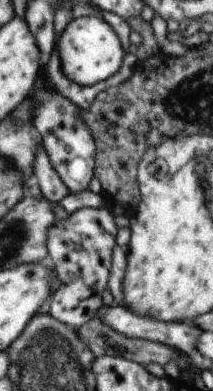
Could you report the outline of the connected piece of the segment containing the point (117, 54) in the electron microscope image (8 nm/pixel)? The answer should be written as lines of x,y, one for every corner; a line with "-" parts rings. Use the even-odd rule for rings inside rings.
95,16
71,18
67,26
61,30
59,38
54,40
54,47
57,48
63,76
79,86
91,86
113,76
119,70
125,54
111,26

